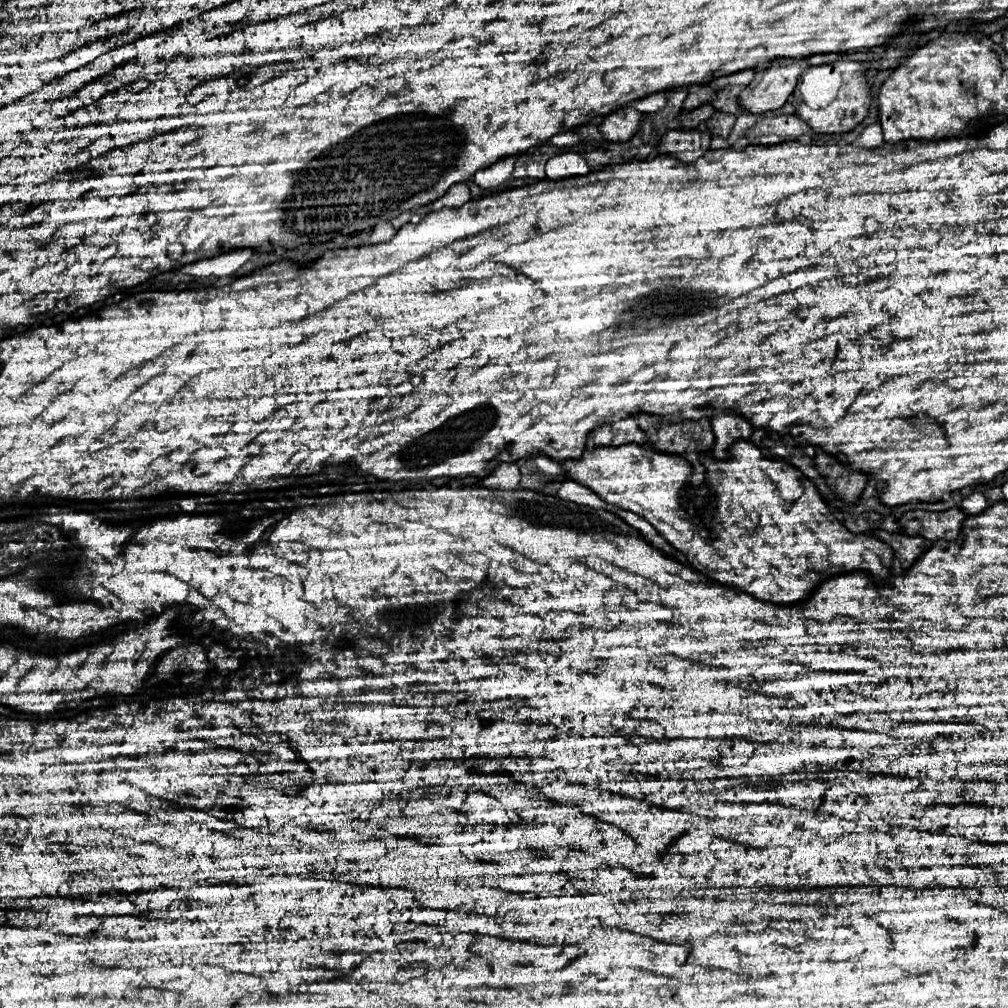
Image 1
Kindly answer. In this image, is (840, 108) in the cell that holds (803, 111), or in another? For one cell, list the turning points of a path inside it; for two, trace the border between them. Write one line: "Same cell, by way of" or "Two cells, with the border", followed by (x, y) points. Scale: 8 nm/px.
Same cell, by way of (811, 113)

